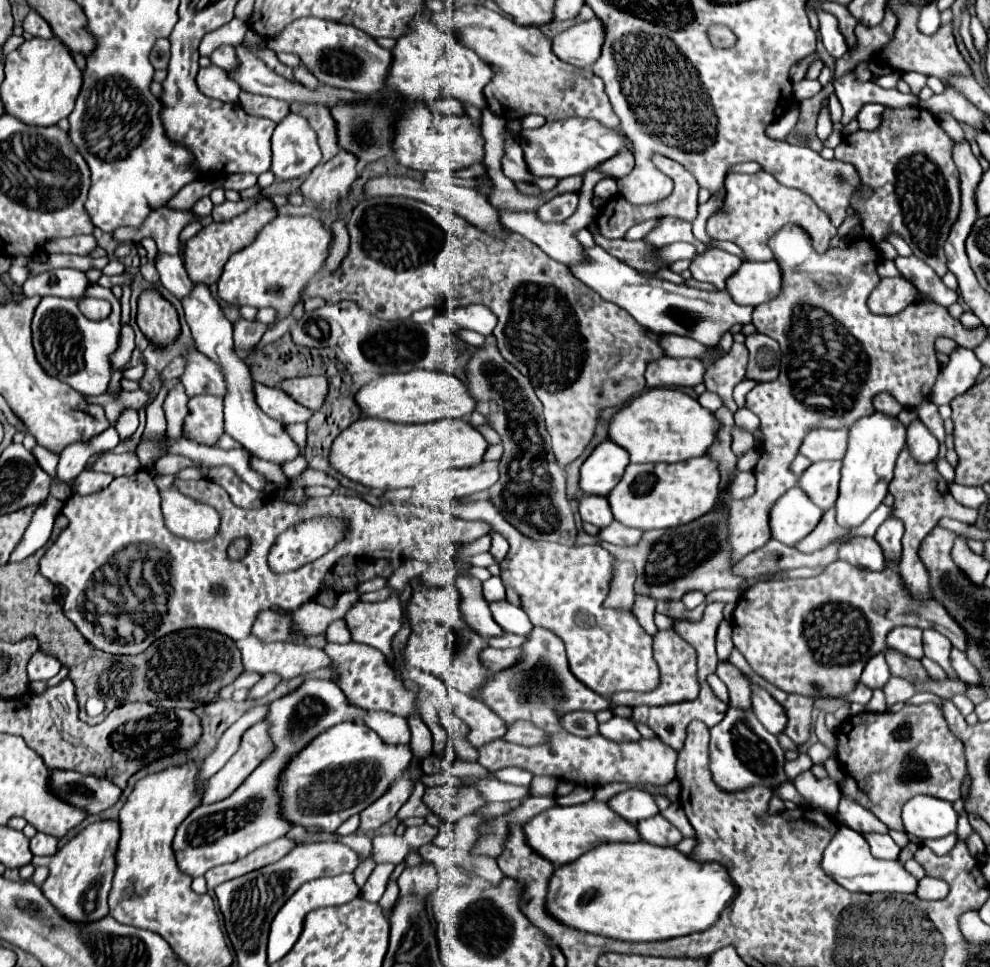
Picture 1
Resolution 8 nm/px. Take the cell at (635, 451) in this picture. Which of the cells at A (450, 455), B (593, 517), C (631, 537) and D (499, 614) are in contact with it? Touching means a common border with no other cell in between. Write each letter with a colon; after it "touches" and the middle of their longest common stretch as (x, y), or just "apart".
A: apart
B: apart
C: apart
D: apart

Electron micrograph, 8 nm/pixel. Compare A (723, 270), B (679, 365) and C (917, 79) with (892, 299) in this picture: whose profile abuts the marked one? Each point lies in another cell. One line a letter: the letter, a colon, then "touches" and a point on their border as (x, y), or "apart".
A: apart
B: apart
C: apart

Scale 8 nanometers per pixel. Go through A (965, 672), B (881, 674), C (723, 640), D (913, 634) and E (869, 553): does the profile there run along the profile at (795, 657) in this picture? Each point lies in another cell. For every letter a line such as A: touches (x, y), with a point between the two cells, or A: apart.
A: touches (959, 648)
B: touches (866, 662)
C: touches (730, 634)
D: touches (898, 626)
E: touches (861, 567)

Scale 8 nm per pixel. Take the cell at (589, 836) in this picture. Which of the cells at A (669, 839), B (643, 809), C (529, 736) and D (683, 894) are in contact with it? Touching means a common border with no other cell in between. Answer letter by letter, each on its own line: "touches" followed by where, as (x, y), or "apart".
A: touches (637, 831)
B: touches (618, 814)
C: apart
D: touches (595, 847)

